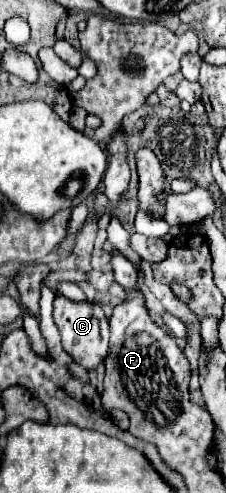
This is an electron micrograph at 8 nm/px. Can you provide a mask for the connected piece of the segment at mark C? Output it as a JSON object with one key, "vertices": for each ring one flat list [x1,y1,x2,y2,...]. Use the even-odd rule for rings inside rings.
{"vertices":[[56,296,54,300,54,320,62,336,64,350,84,366,86,370,94,370,108,352,108,320,104,318,104,312,98,304,76,304,64,296]]}

